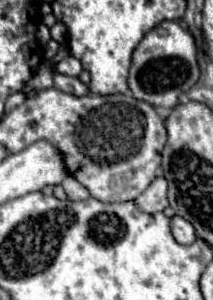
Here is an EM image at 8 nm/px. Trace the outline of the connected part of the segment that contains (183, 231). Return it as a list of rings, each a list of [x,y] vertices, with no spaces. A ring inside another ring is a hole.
[[[181,216],[171,218],[171,234],[179,244],[191,244],[191,242],[197,240],[197,234],[195,234],[193,226]]]

